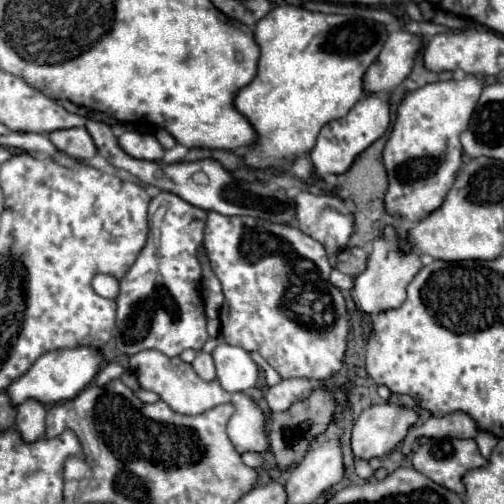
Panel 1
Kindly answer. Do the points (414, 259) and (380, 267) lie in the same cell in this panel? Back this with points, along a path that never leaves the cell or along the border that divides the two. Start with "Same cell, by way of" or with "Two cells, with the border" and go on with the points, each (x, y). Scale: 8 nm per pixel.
Same cell, by way of (398, 273)

